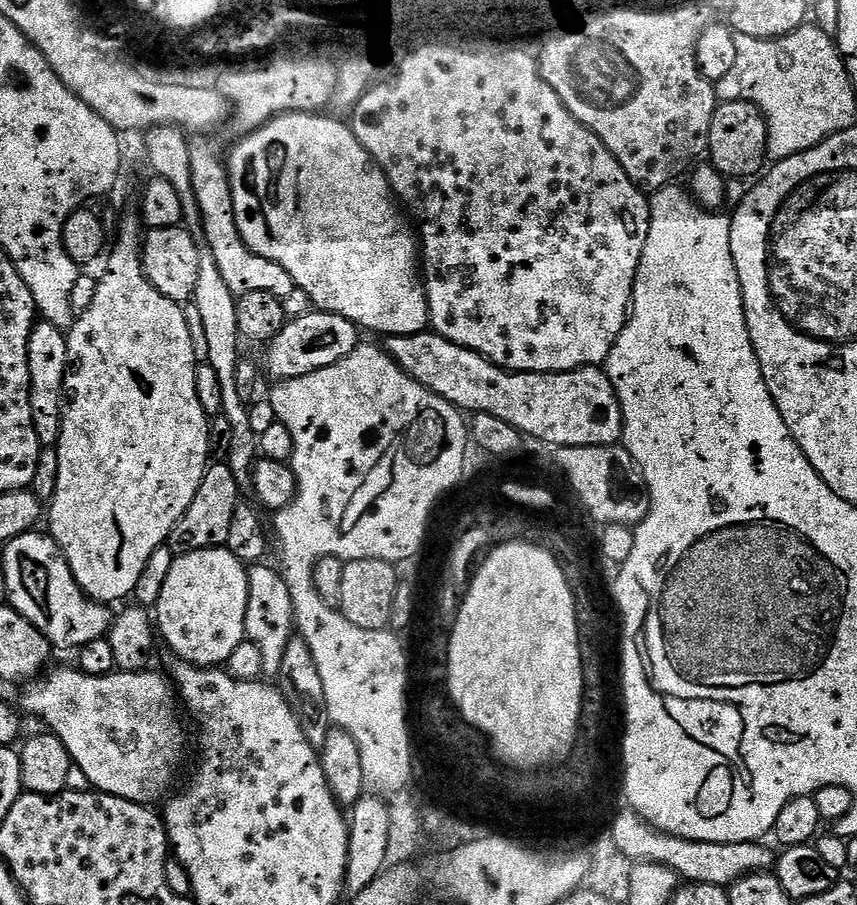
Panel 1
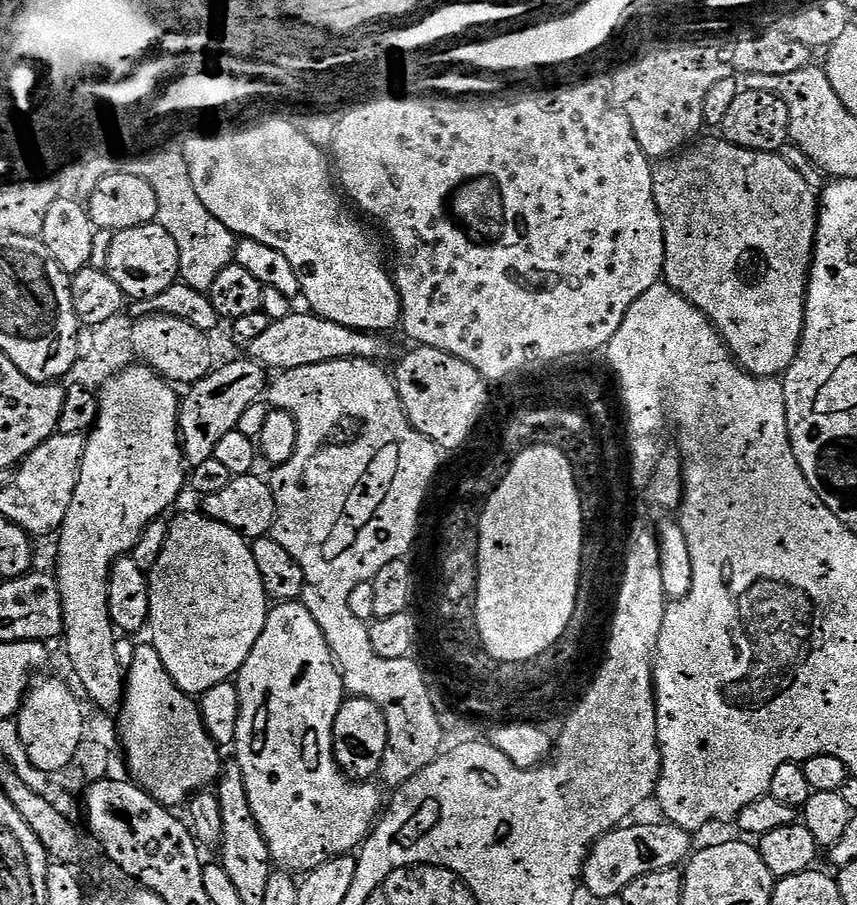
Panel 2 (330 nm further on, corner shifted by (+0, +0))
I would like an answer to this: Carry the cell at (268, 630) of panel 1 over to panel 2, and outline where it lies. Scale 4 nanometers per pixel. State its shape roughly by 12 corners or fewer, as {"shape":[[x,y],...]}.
{"shape":[[302,602],[234,680],[234,753],[272,859],[307,874],[381,815],[335,758],[346,693]]}

